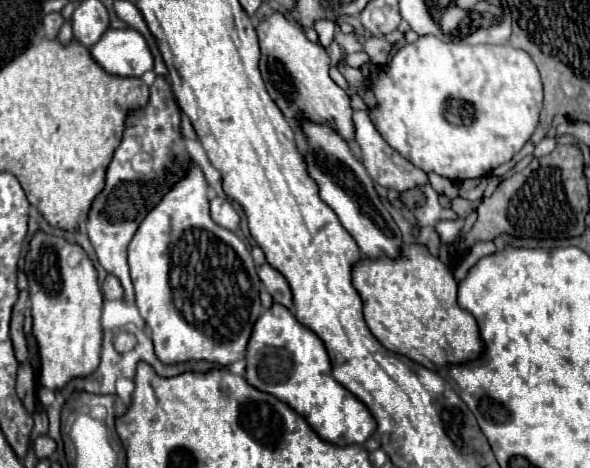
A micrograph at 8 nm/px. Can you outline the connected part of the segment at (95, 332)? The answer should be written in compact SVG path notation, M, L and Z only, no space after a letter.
M38 231L26 253L24 273L30 285L32 331L42 359L40 383L50 391L60 391L68 381L88 377L88 373L100 363L102 293L96 269L80 245Z

